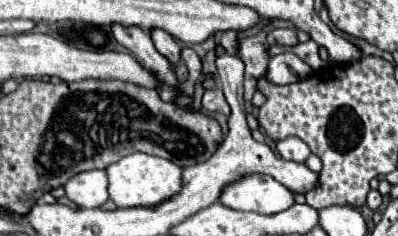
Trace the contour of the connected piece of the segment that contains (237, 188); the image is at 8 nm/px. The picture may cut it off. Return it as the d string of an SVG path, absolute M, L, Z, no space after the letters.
M255 174L227 186L219 202L233 210L249 210L263 216L273 216L285 208L291 208L295 204L295 196L277 180Z

